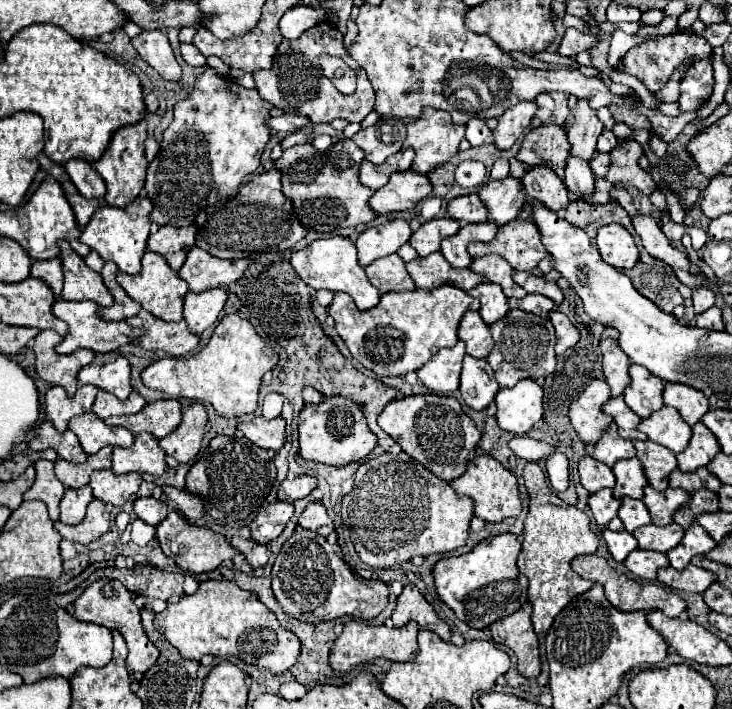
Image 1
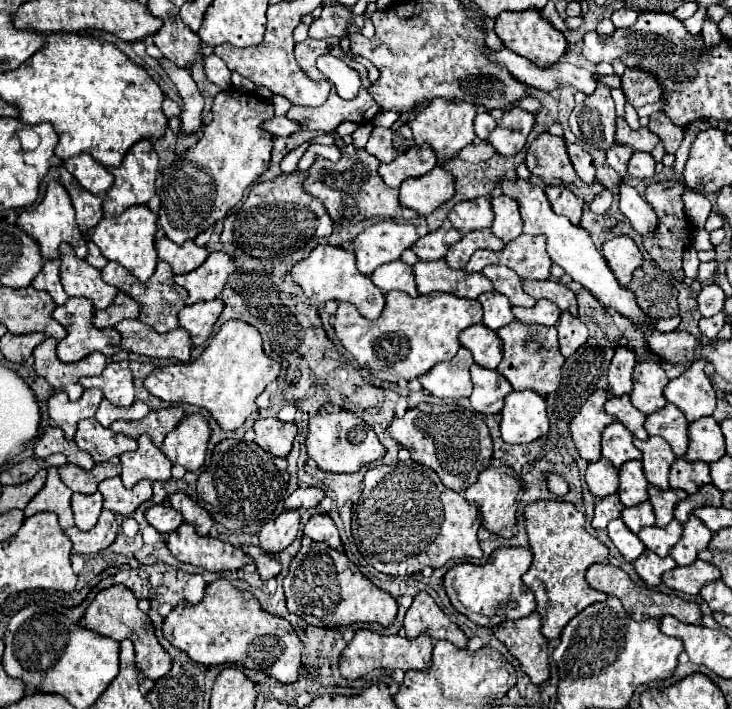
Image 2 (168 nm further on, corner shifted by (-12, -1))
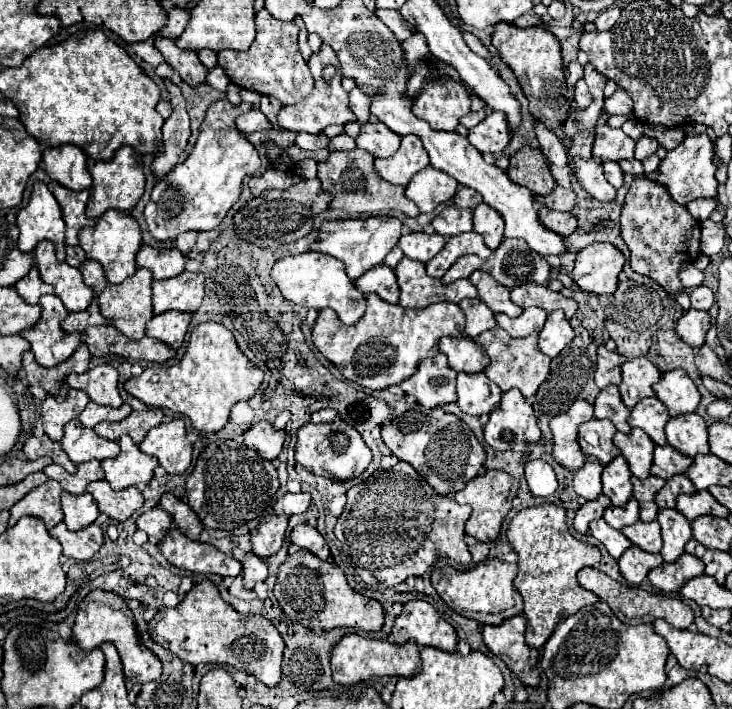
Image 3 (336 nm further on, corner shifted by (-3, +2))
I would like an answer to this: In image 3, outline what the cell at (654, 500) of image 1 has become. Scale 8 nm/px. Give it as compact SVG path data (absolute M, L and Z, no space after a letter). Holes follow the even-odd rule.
M631 477L633 483L633 497L639 501L641 509L641 521L653 521L657 517L657 505L655 505L655 493L663 487L661 477L647 477L647 479L635 479Z

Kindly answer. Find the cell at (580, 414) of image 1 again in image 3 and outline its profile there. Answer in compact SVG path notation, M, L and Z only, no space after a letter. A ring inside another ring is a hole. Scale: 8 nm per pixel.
M581 399L575 401L569 411L549 421L549 427L553 431L553 459L565 469L577 471L585 465L585 457L581 455L577 443L577 429L589 419L593 419L593 405Z

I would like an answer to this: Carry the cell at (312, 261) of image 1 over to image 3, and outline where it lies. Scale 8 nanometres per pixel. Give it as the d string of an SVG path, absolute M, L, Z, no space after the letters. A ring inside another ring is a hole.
M307 251L295 257L283 257L273 265L271 279L279 287L281 295L301 307L321 311L325 307L333 309L341 323L351 325L357 323L363 317L365 311L365 297L355 289L353 281L347 277L345 267L339 259L329 257L329 255L319 255L317 251Z

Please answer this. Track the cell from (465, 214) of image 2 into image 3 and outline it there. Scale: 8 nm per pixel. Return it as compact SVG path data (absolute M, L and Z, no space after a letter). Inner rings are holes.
M447 205L435 219L433 219L433 229L435 233L443 235L443 237L451 237L451 235L459 235L465 231L473 229L471 223L471 209L457 209L455 205Z

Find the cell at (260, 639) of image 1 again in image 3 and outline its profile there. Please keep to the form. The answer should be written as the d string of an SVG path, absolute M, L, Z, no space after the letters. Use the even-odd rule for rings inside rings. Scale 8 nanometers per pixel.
M207 579L193 585L177 607L159 609L149 621L149 635L185 663L227 663L237 671L253 675L267 687L275 687L281 681L285 643L279 631L259 615L239 615L221 599L217 587Z

